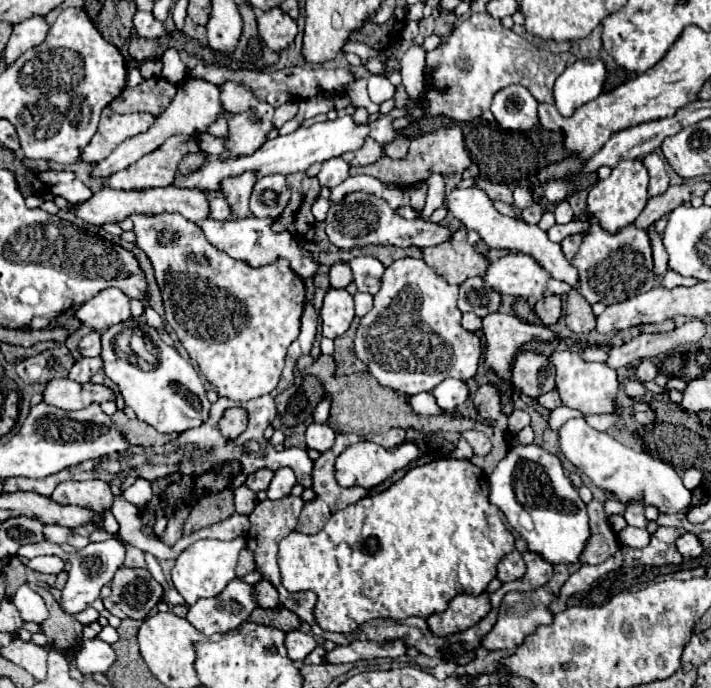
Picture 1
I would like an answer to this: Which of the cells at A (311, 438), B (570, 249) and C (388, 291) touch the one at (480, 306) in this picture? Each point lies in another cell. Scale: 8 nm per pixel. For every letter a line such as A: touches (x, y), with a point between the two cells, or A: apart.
A: apart
B: apart
C: touches (457, 301)

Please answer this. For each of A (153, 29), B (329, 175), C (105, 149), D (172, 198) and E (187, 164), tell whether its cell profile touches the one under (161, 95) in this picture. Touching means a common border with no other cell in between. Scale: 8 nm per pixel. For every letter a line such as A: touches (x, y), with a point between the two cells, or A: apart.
A: apart
B: apart
C: touches (130, 112)
D: apart
E: apart

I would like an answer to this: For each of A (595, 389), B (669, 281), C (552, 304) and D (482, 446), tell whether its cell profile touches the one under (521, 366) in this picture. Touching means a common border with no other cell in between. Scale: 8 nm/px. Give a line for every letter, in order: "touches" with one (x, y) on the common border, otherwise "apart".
A: touches (554, 371)
B: apart
C: apart
D: apart

